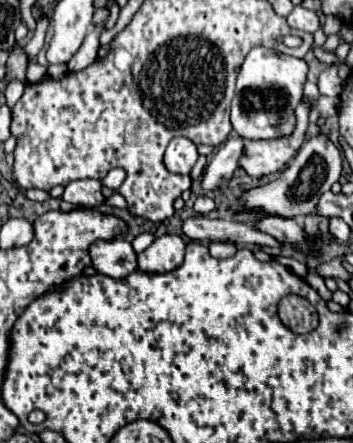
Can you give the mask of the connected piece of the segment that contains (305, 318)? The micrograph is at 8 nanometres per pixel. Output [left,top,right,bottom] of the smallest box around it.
[279,297,317,333]

